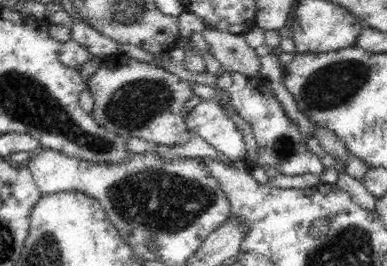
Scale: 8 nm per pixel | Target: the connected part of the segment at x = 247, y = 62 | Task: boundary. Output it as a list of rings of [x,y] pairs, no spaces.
[[[206,27],[202,36],[209,44],[208,52],[225,70],[256,77],[259,81],[265,78],[260,74],[260,57],[255,53],[255,49],[249,46],[243,34],[230,34]]]

